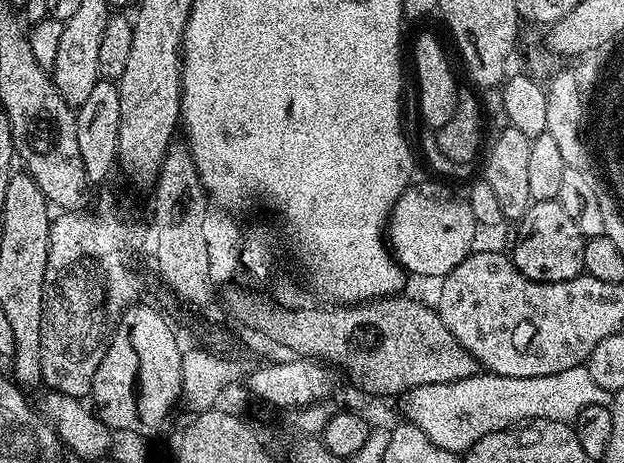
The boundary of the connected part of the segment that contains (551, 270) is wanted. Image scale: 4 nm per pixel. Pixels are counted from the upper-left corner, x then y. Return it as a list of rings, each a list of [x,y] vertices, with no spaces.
[[[555,199],[533,202],[528,211],[518,221],[516,244],[510,250],[510,258],[517,269],[530,281],[553,283],[570,281],[585,274],[584,241],[586,236],[574,225],[574,220],[566,214],[566,209]]]

